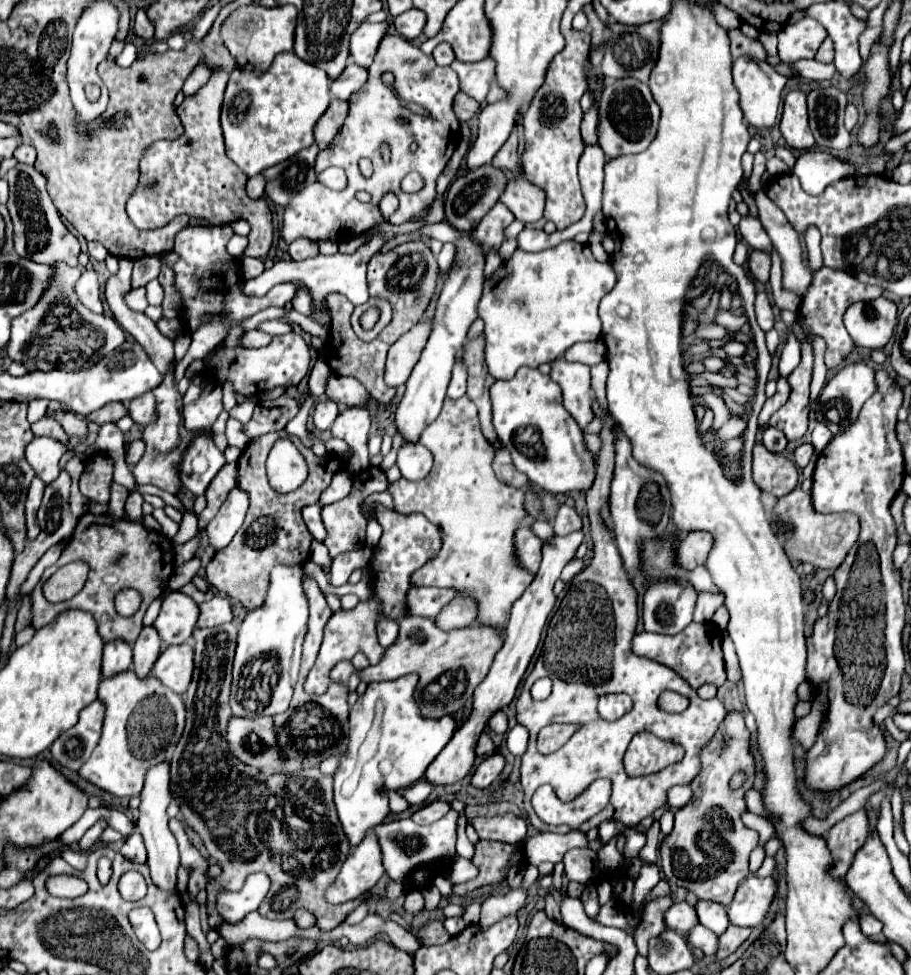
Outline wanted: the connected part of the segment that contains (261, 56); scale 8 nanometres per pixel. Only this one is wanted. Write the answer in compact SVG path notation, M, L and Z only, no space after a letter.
M257 3L241 5L223 21L221 39L223 45L229 49L229 53L237 59L239 67L245 67L249 63L253 69L265 71L269 69L277 53L293 49L295 21L297 21L297 9L293 5L283 7L263 7Z

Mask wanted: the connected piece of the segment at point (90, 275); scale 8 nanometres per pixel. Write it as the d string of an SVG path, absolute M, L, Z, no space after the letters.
M95 269L83 271L83 275L79 277L79 281L75 283L75 293L79 297L79 301L91 309L93 313L103 313L103 303L99 299L99 281L97 281L97 273Z

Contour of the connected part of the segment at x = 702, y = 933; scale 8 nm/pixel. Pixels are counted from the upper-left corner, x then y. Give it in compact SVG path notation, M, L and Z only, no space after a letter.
M701 925L693 927L689 933L687 933L687 943L691 947L697 947L701 949L705 955L715 955L715 945L717 945L719 937L715 933L711 933L709 929L703 929Z

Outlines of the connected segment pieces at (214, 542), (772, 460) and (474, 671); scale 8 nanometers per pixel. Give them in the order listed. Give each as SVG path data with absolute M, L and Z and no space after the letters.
M239 487L231 489L231 493L227 495L225 503L221 505L219 513L211 519L211 523L207 525L205 533L209 537L209 545L215 551L221 551L227 543L231 543L233 535L239 531L239 527L243 525L245 519L245 511L247 511L247 493L243 493Z
M761 443L753 447L753 479L755 483L775 497L787 495L797 485L797 467L785 455L767 451Z
M403 617L399 621L399 635L393 645L383 651L383 657L377 665L361 669L357 675L363 683L371 681L395 681L409 673L419 675L413 697L421 709L423 717L441 719L445 715L455 715L461 725L471 709L471 697L475 687L489 673L495 653L503 645L503 633L487 629L483 625L453 629L443 633L435 629L433 619L423 617Z

